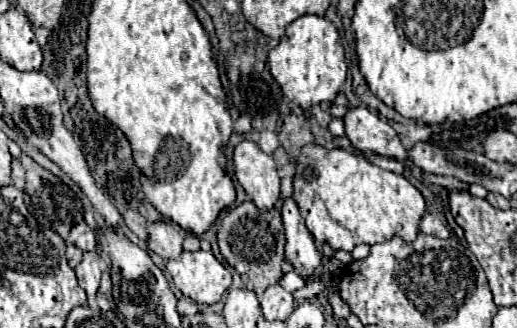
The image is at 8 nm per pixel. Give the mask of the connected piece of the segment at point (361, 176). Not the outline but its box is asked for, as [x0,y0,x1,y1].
[293,145,425,251]

